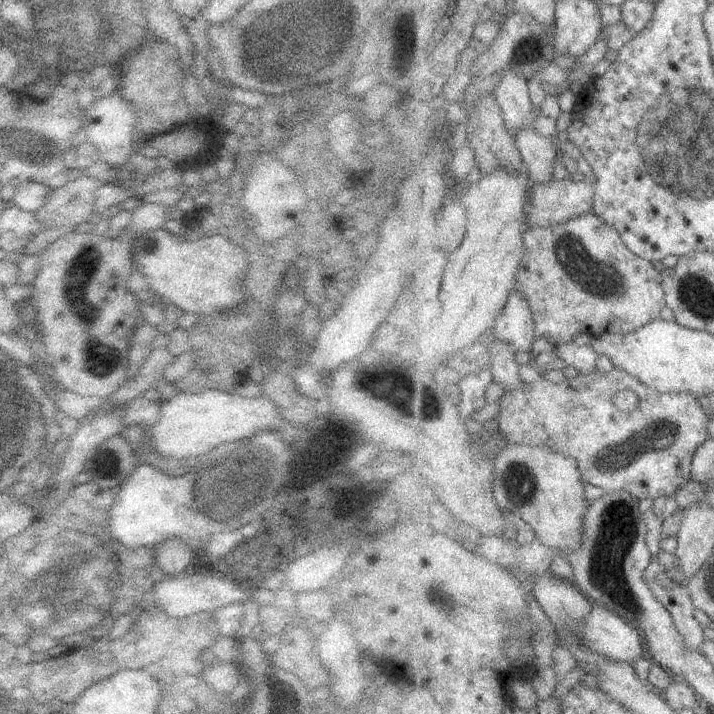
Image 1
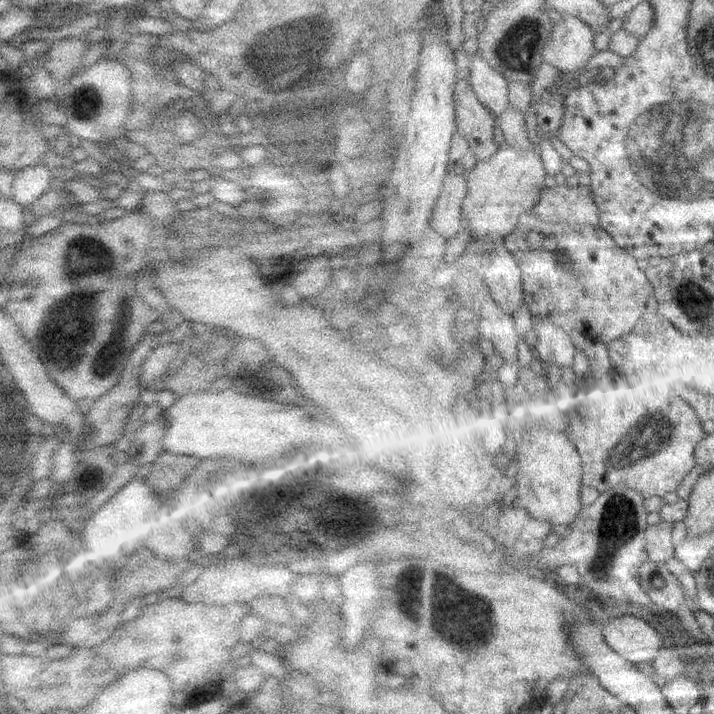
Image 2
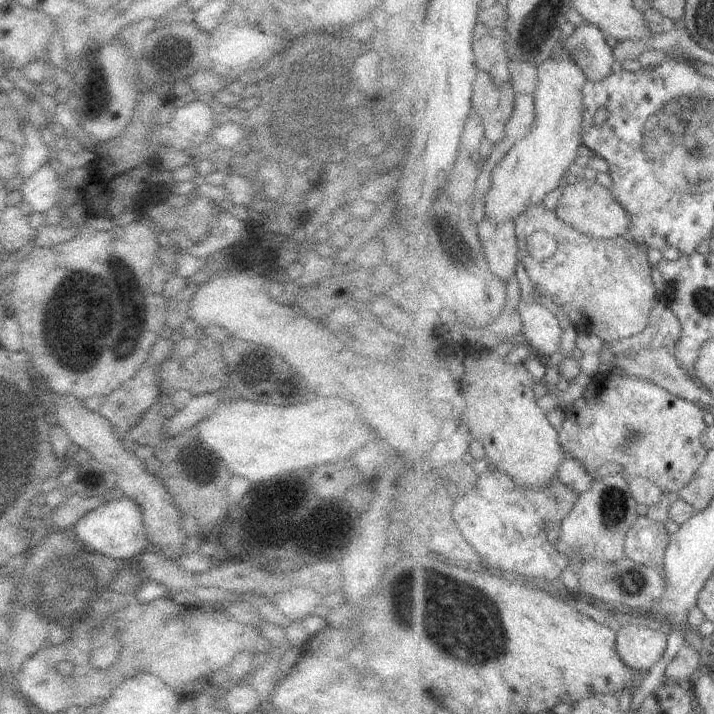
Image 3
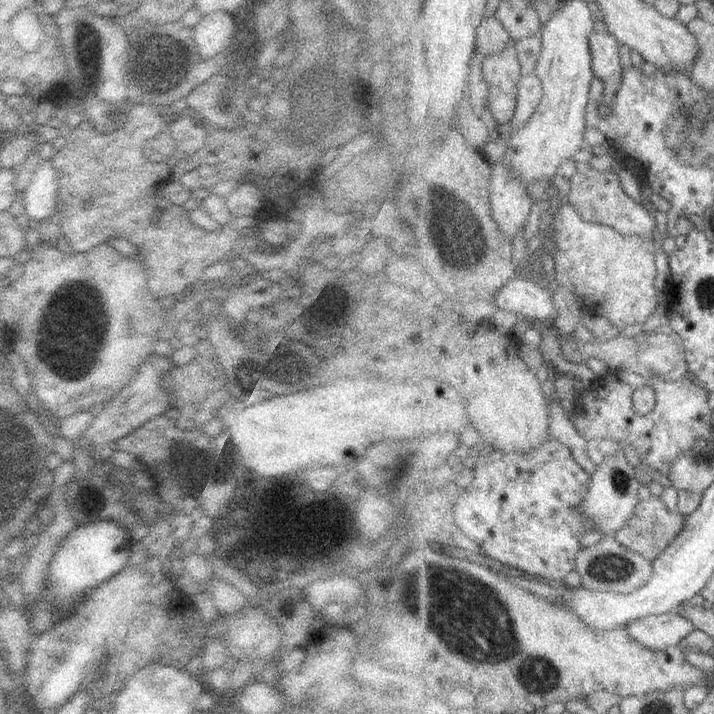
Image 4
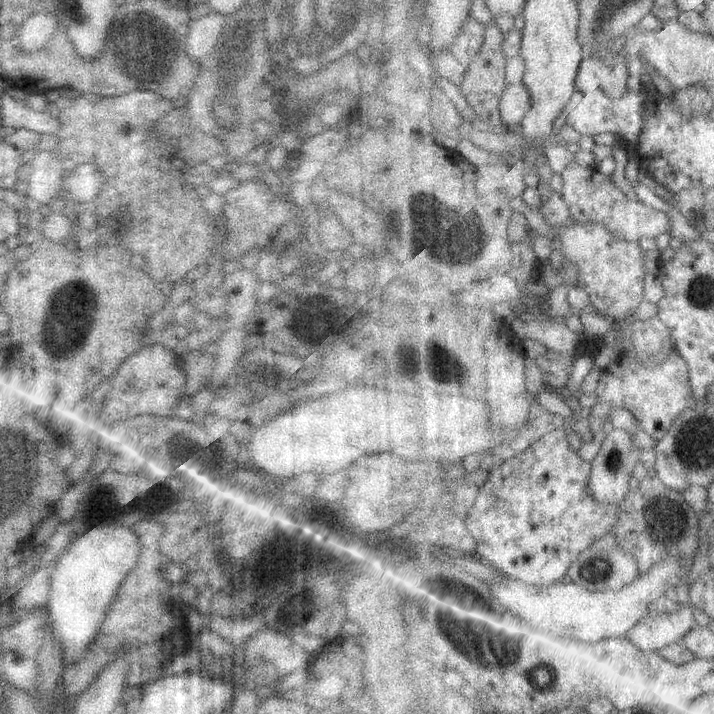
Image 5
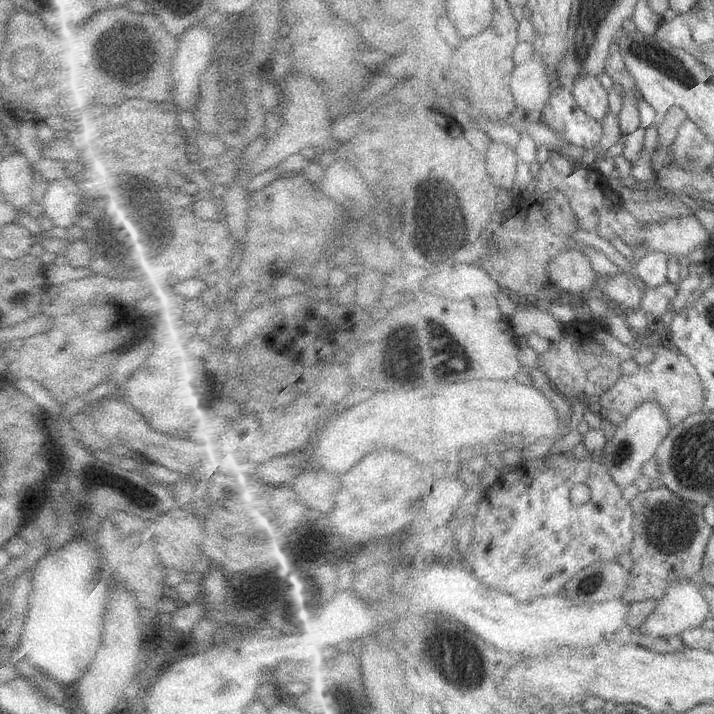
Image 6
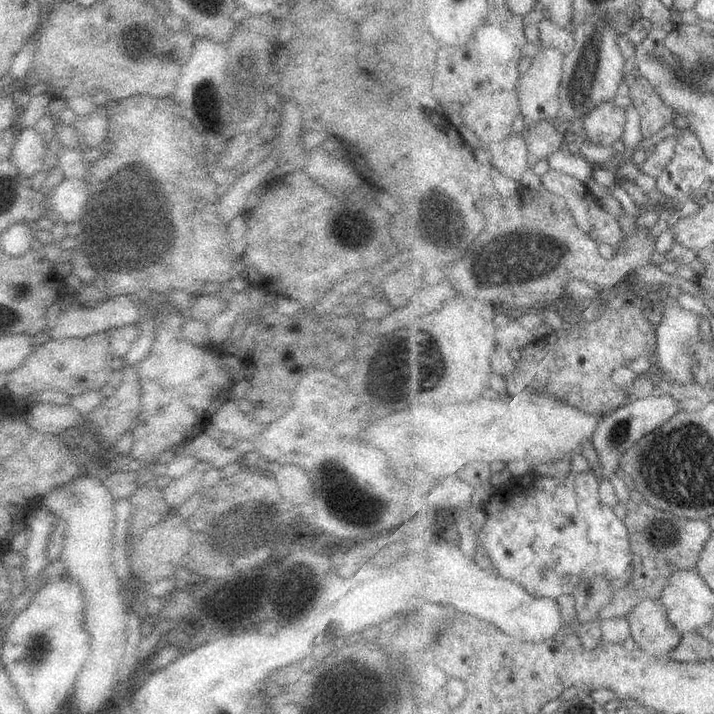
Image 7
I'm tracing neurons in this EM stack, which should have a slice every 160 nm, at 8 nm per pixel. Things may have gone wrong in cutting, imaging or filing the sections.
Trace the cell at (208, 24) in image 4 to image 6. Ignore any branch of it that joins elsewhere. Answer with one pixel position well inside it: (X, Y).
(193, 56)

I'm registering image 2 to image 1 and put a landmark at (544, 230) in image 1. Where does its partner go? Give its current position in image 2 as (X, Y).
(535, 224)

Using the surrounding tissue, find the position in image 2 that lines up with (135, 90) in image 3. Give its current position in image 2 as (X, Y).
(127, 82)

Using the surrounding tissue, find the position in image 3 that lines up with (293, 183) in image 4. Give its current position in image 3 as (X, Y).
(298, 173)

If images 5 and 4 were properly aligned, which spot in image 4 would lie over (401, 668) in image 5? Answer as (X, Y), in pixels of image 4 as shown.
(393, 666)

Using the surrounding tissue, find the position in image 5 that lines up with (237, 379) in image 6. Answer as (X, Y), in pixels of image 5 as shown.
(232, 365)

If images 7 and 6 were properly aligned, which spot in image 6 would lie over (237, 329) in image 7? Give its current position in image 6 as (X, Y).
(242, 329)

